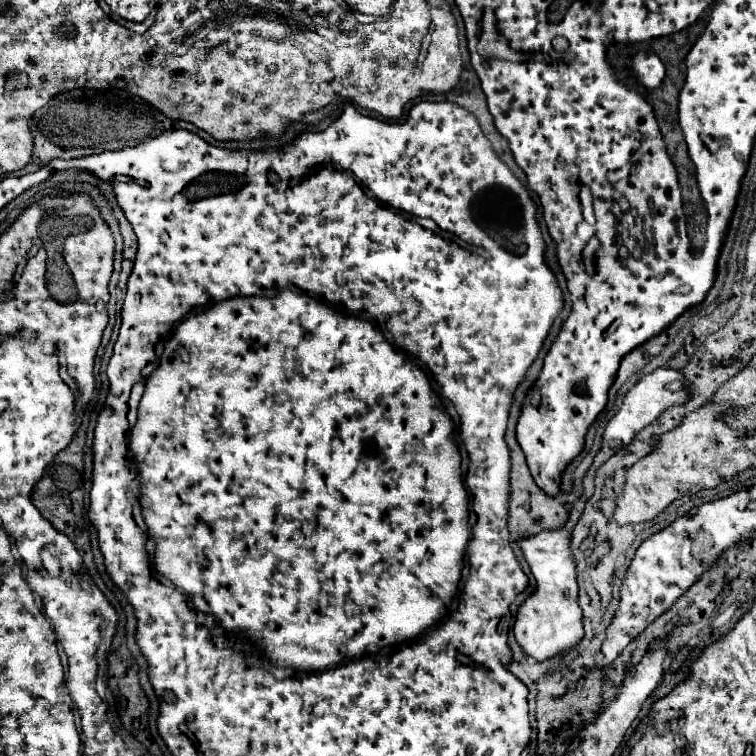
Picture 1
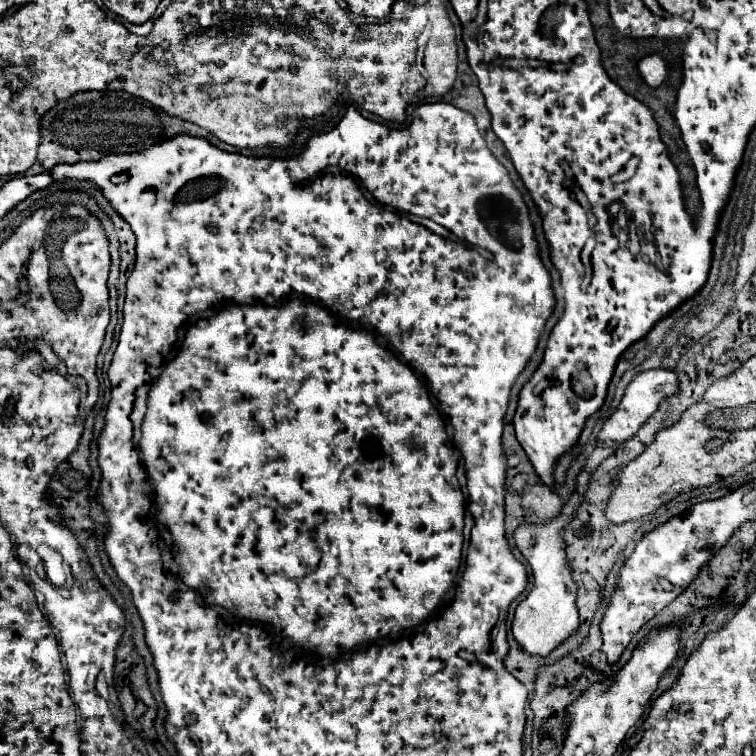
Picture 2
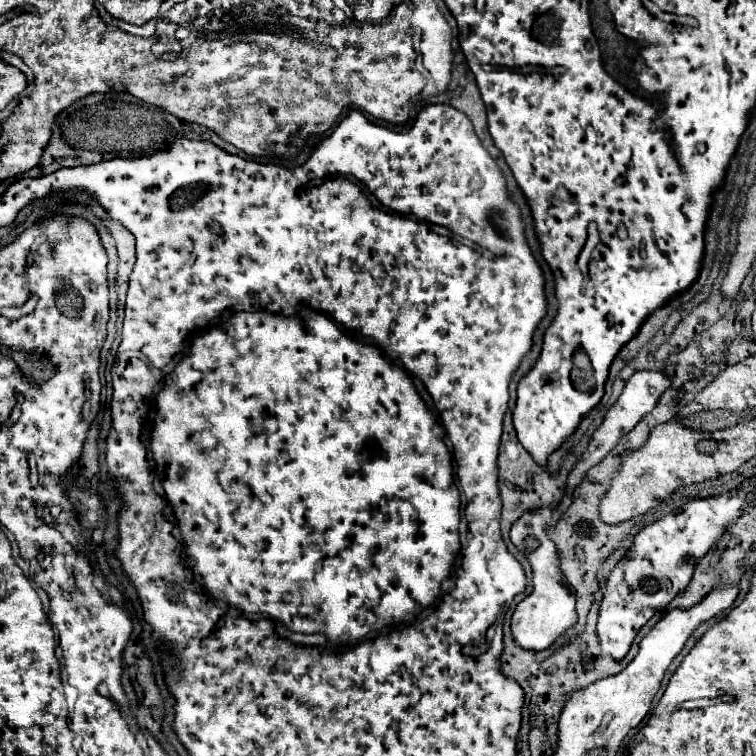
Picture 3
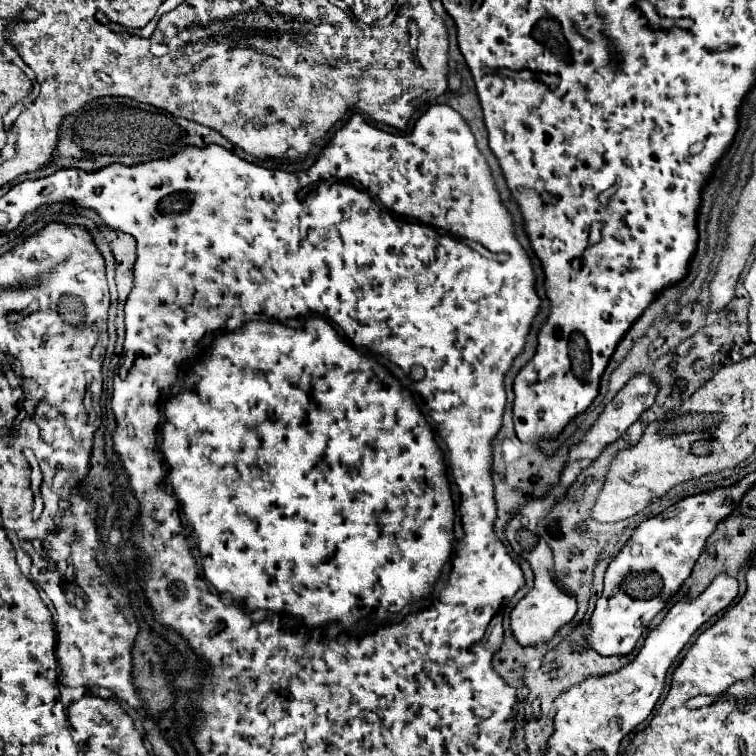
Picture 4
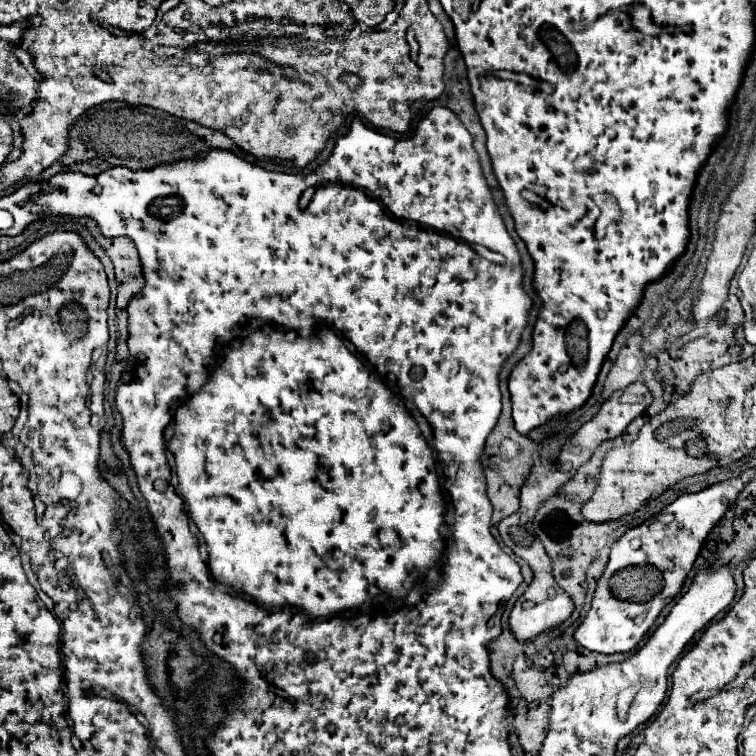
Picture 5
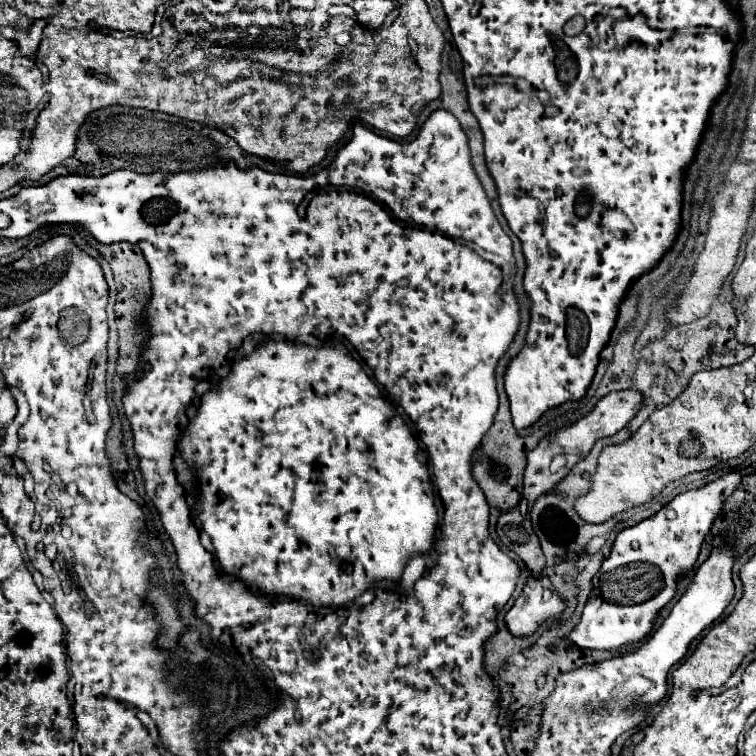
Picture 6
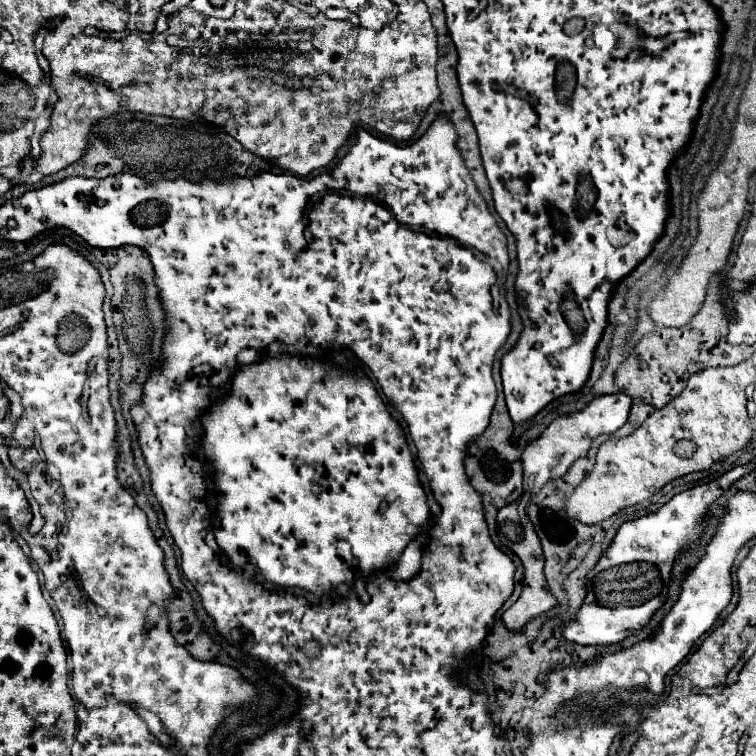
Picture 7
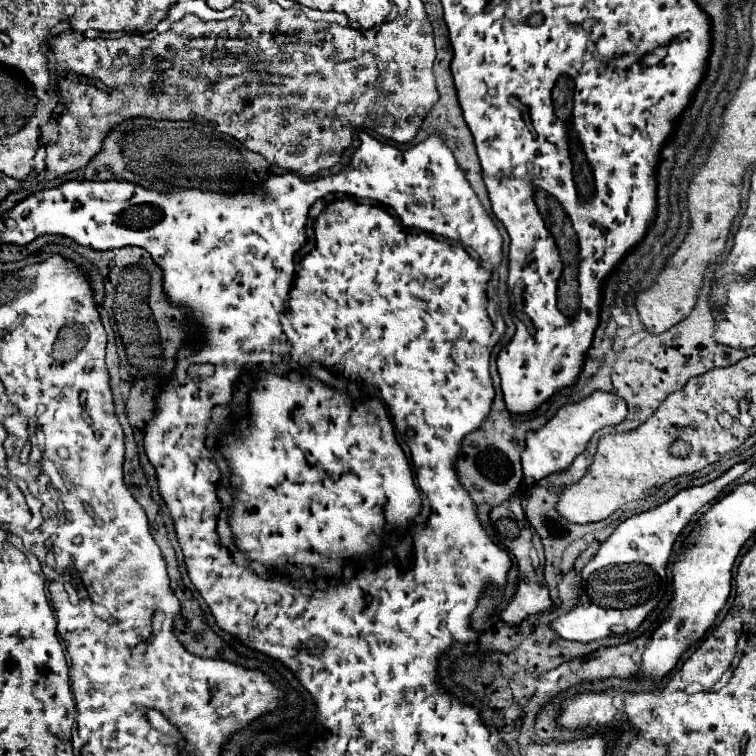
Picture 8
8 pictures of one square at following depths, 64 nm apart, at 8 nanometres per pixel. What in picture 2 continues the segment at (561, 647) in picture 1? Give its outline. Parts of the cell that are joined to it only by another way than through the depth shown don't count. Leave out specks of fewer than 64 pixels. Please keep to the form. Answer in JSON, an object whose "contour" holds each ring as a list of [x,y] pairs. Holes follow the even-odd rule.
{"contour":[[[558,516],[552,522],[546,522],[542,526],[522,524],[516,530],[516,546],[528,560],[532,574],[534,574],[534,588],[530,594],[518,604],[514,622],[512,622],[512,634],[516,642],[534,656],[546,658],[554,648],[558,648],[562,642],[566,642],[570,636],[578,632],[580,620],[578,620],[578,608],[576,608],[576,582],[572,580],[572,570],[568,570],[568,558],[564,552],[564,538],[560,532],[564,530],[564,516]]]}

